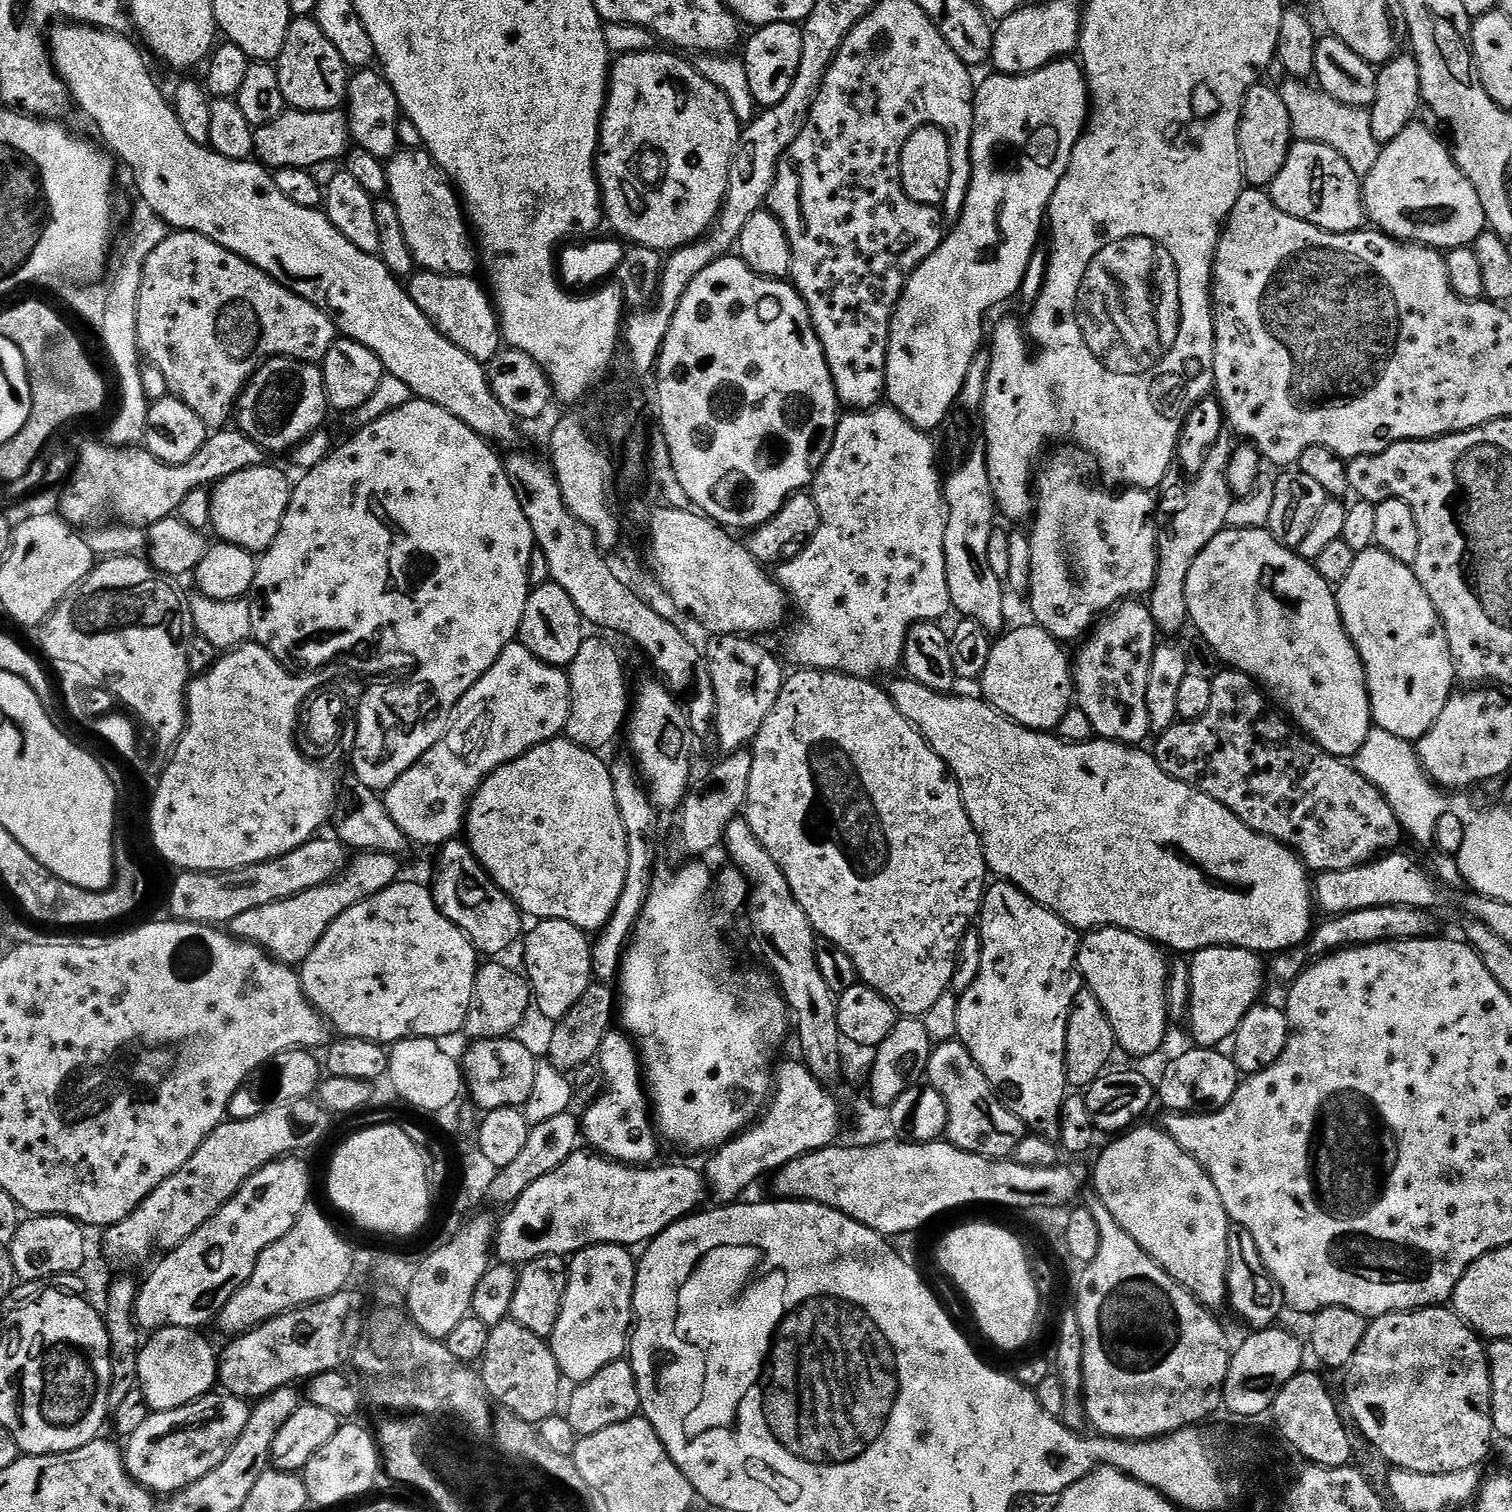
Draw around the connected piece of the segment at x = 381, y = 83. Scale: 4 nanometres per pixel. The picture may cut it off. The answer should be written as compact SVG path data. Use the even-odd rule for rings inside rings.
M360 70L349 79L348 94L346 97L346 115L348 118L348 131L351 141L361 148L368 156L373 156L376 160L387 162L396 155L400 144L400 120L402 124L402 113L400 111L400 103L394 94L394 90L390 86L390 82L384 79L379 71Z

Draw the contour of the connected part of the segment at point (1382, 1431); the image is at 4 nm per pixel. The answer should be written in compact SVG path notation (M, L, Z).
M1448 1306L1417 1308L1414 1312L1391 1312L1385 1316L1377 1316L1369 1323L1366 1334L1346 1372L1348 1375L1346 1401L1351 1413L1354 1414L1354 1422L1362 1434L1382 1452L1392 1468L1405 1468L1418 1474L1454 1474L1454 1470L1470 1470L1483 1465L1483 1460L1488 1456L1488 1443L1492 1438L1494 1439L1494 1431L1491 1370L1485 1345L1480 1345L1480 1343L1482 1343L1481 1337L1464 1323L1464 1319L1455 1310Z

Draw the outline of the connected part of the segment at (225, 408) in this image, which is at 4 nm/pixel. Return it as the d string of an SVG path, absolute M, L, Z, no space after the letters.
M173 231L146 258L144 273L142 274L141 290L138 294L137 310L137 344L140 347L143 359L151 367L157 368L163 374L168 382L171 395L177 396L182 402L186 402L186 406L190 406L190 410L194 410L194 414L198 414L198 418L202 418L202 422L210 430L223 429L227 425L224 423L227 420L231 421L233 419L240 402L240 395L248 387L248 383L250 383L257 370L263 364L267 364L269 360L287 358L289 360L302 360L305 364L319 365L326 358L326 354L338 339L336 324L326 313L318 310L318 306L306 302L306 298L294 294L289 288L282 286L274 278L267 276L262 270L258 270L258 266L246 262L246 258L242 258L238 254L226 250L226 246L218 246L218 242L214 242L197 232Z

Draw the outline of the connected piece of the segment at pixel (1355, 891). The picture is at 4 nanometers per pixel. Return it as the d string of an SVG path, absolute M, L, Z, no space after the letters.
M1400 852L1386 854L1361 868L1341 872L1321 872L1314 880L1314 900L1325 908L1329 917L1341 916L1343 912L1370 910L1371 908L1423 908L1435 909L1440 902L1441 889L1437 881L1425 869Z

